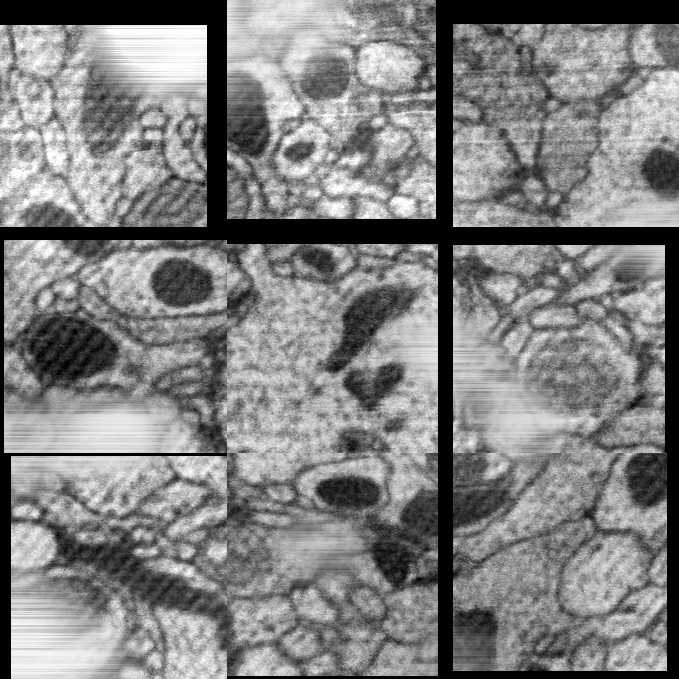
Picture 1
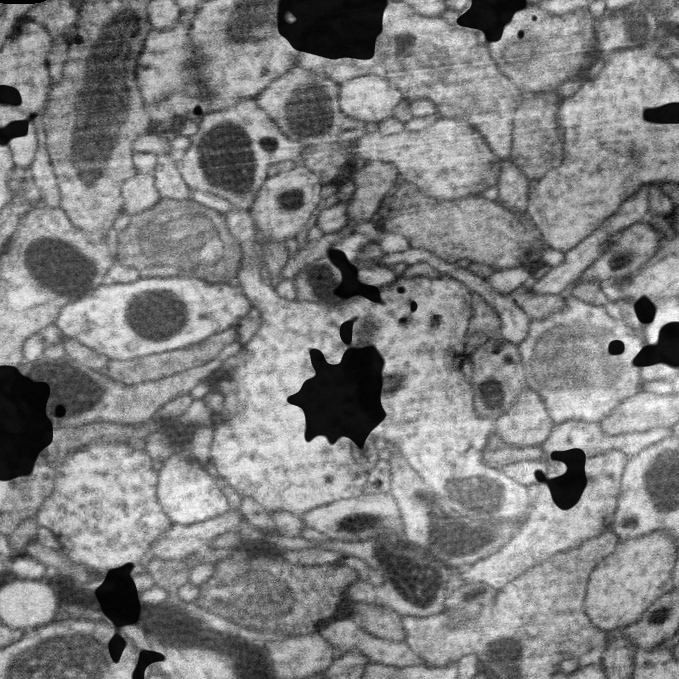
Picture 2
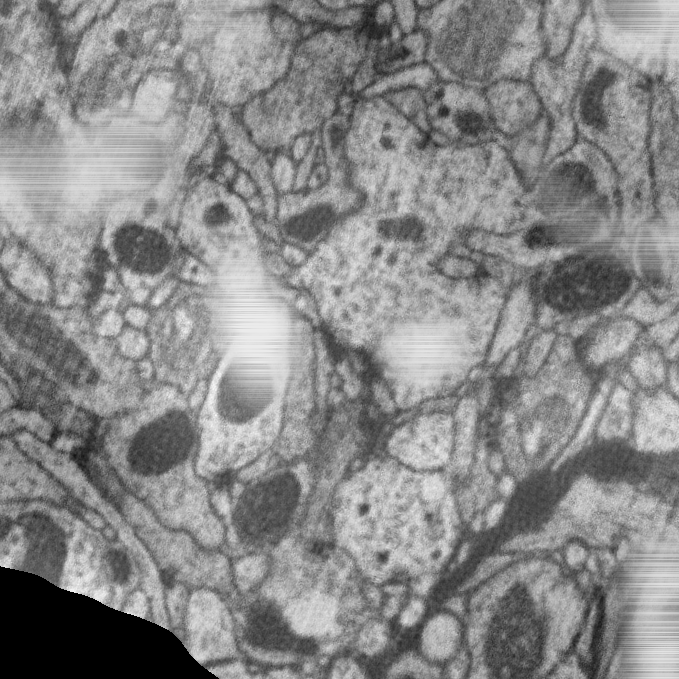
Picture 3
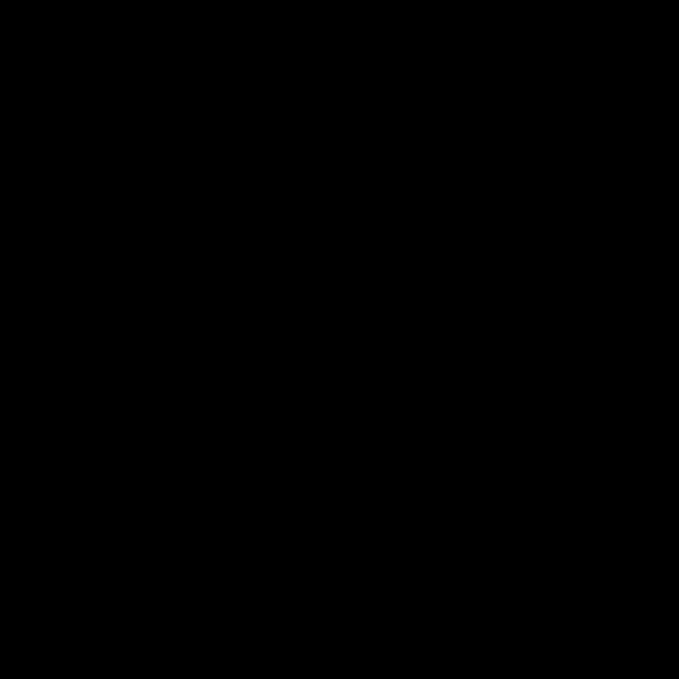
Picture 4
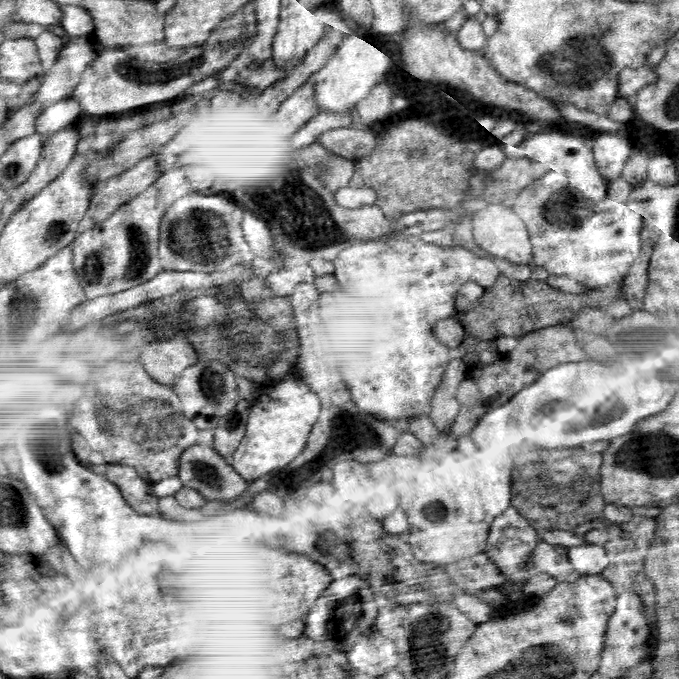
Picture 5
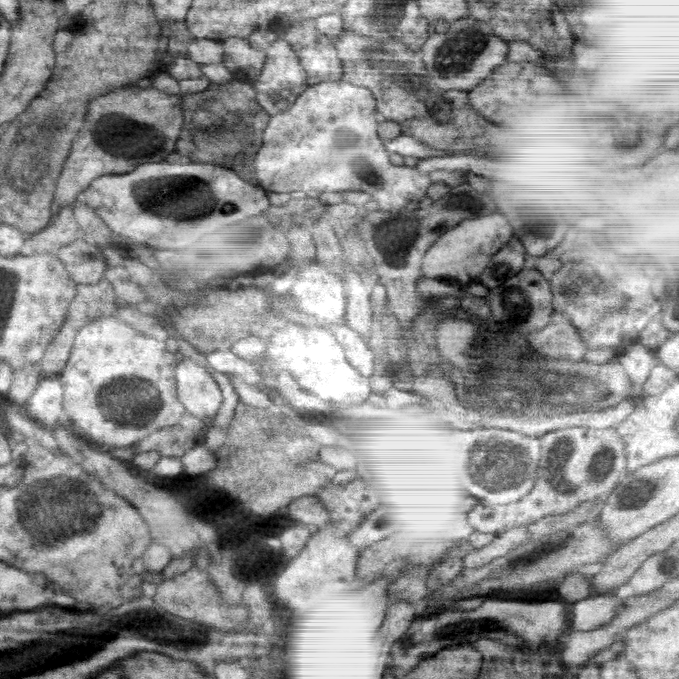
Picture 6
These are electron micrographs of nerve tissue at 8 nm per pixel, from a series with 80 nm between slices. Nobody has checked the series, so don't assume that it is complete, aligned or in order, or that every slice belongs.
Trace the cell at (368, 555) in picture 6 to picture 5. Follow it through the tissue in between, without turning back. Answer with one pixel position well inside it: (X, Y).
(303, 104)

